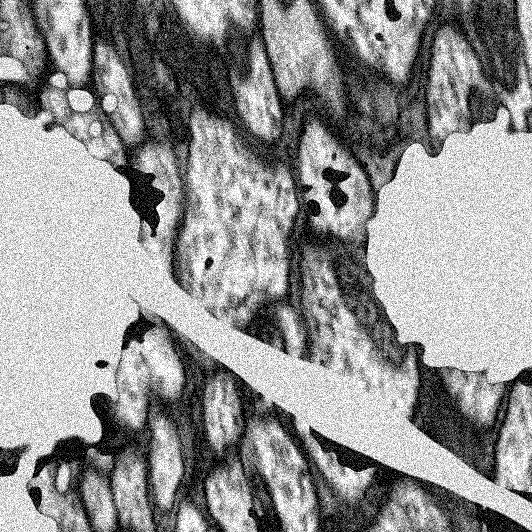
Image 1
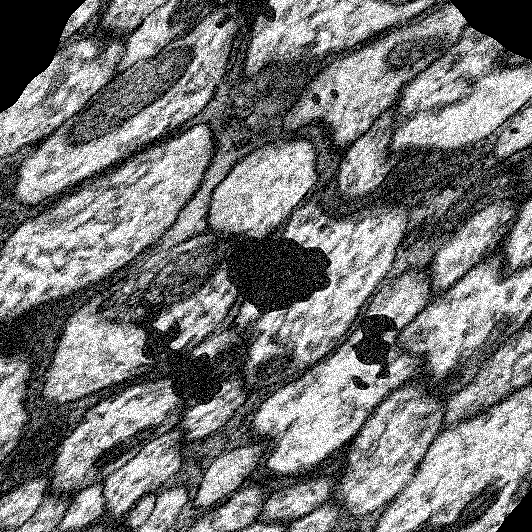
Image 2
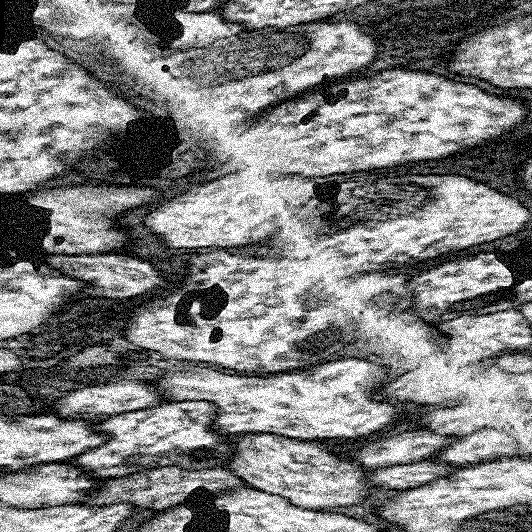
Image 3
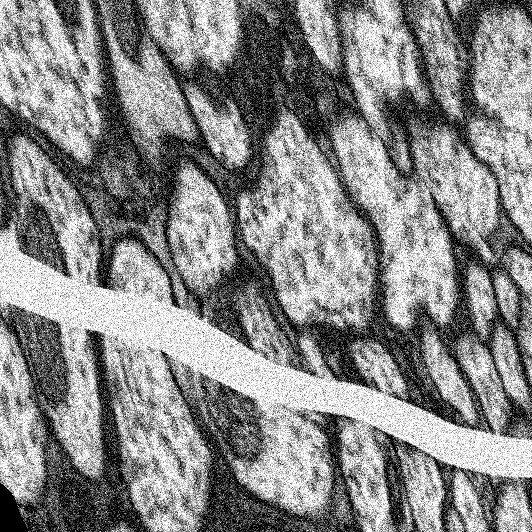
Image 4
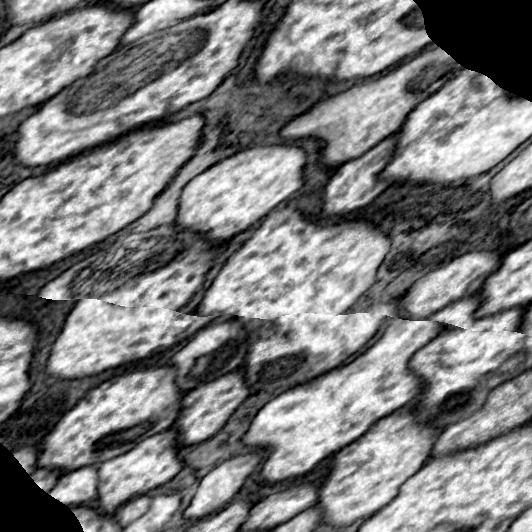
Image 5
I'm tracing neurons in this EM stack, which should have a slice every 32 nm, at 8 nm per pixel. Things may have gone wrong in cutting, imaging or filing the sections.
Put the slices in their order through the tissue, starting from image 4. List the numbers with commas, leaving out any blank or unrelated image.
4, 1, 2, 3, 5

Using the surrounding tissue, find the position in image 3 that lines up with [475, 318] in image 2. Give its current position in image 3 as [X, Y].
[147, 437]

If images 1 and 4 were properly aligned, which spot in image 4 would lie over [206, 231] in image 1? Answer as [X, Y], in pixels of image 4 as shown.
[342, 233]

